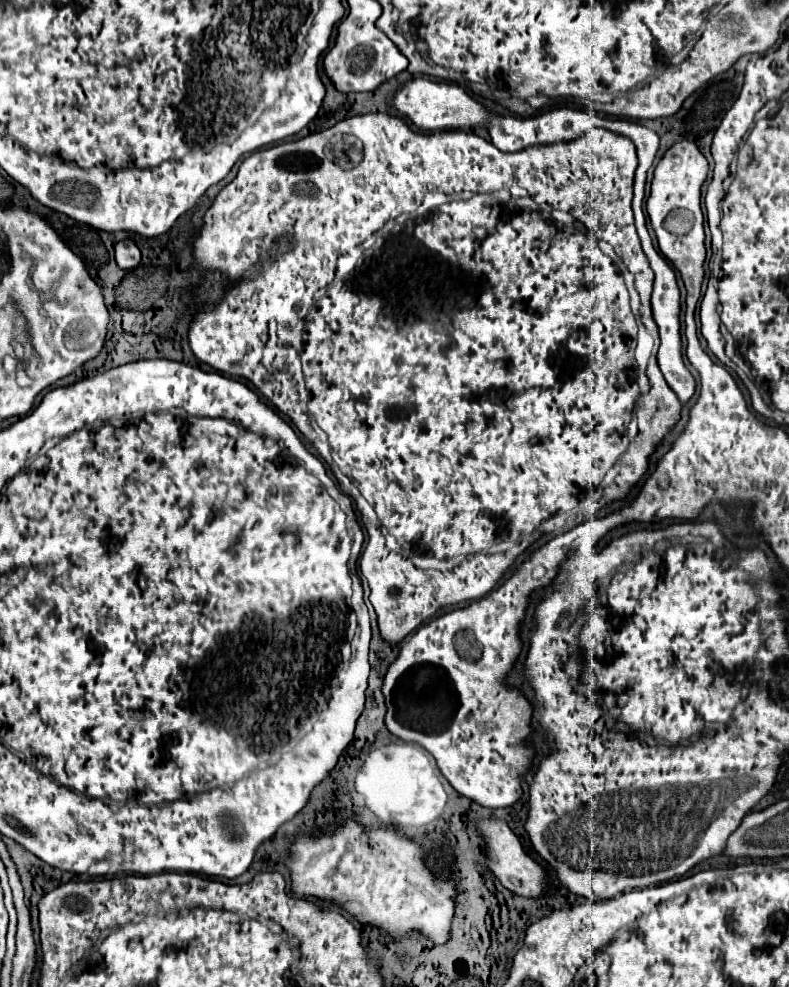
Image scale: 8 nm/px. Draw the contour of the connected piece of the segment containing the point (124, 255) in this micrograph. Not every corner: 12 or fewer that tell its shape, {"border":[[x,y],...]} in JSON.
{"border":[[134,240],[116,244],[116,262],[122,270],[132,270],[140,262]]}

